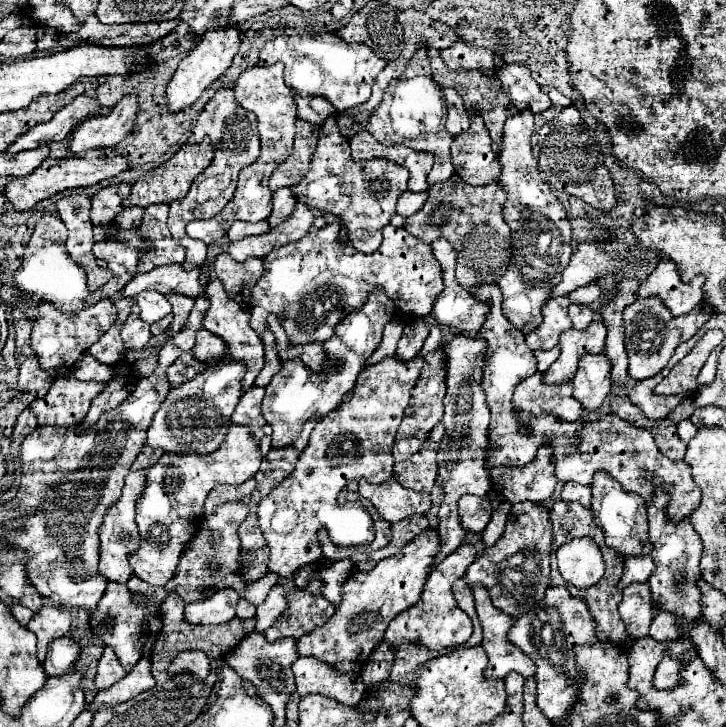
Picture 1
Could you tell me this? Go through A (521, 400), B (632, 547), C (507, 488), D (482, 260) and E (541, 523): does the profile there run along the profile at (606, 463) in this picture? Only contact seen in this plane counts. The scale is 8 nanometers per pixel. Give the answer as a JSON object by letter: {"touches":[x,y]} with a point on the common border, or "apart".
{"A":{"touches":[533,414]},"B":{"touches":[619,483]},"C":{"touches":[530,461]},"D":{"touches":[483,284]},"E":"apart"}

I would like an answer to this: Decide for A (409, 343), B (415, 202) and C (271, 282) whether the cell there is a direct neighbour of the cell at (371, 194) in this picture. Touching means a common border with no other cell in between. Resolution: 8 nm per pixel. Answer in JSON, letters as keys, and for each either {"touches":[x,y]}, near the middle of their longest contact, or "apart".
{"A":"apart","B":{"touches":[398,199]},"C":{"touches":[372,251]}}

